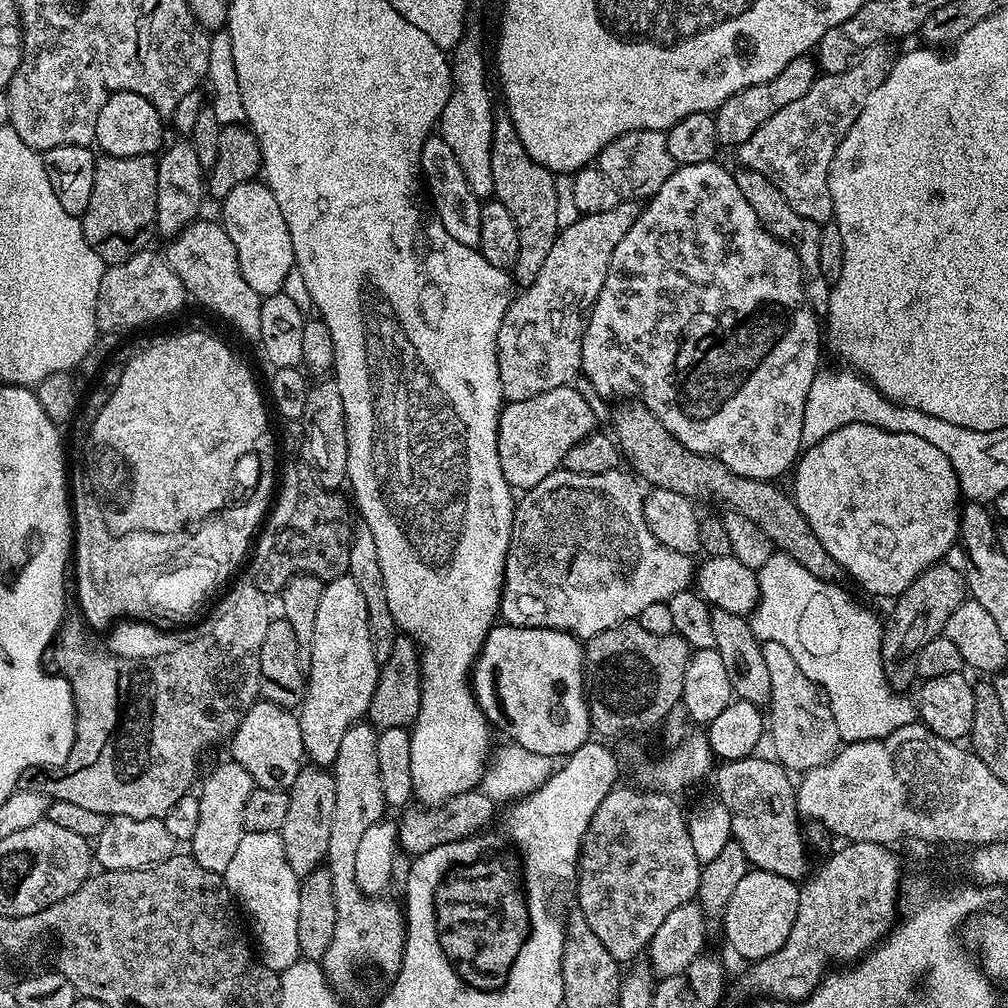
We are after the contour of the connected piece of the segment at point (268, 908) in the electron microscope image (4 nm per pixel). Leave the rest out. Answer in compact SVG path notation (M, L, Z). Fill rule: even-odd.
M245 832L238 842L234 859L222 875L226 886L232 891L233 901L239 905L247 919L248 916L252 919L250 932L258 948L258 943L261 948L258 959L277 974L294 966L294 962L301 959L298 946L298 894L301 877L296 876L294 870L290 870L290 862L286 862L286 850L282 846L279 832Z

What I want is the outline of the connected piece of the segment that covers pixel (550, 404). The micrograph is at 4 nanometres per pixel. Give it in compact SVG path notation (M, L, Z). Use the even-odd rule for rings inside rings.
M568 388L546 390L546 394L538 394L534 398L526 398L522 402L505 403L500 410L498 422L498 458L502 462L502 474L513 490L527 490L538 486L542 478L557 471L566 458L566 450L570 446L578 446L582 438L586 438L597 427L596 416L592 412L568 412Z

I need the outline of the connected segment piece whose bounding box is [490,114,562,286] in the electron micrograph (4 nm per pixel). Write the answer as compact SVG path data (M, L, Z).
M497 115L495 121L490 158L490 166L494 169L494 196L502 202L502 206L506 206L506 210L510 210L518 226L514 280L520 286L527 286L538 278L538 270L542 270L542 265L546 263L546 254L550 254L550 246L554 246L556 234L562 227L560 196L556 193L557 177L546 166L534 163L530 154L526 154L526 146L522 146L509 116Z

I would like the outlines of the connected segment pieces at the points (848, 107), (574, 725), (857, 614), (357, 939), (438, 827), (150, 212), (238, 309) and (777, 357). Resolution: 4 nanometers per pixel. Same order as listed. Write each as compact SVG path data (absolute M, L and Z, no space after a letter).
M888 42L875 44L865 48L846 70L838 74L817 75L810 90L806 90L798 102L782 106L774 118L762 122L762 126L740 144L739 163L770 178L802 218L810 218L821 226L833 219L828 175L834 154L850 126L854 126L858 114L862 114L866 98L886 82L886 74L890 74L897 58L892 48Z
M503 622L493 626L470 677L472 692L489 725L497 733L505 732L511 743L553 758L567 758L589 743L592 723L584 690L584 650L577 637L562 630L516 628Z
M772 555L766 566L758 569L758 575L760 600L750 617L754 634L761 642L779 642L781 646L786 646L786 650L790 650L794 662L798 662L798 670L802 670L802 674L806 674L810 682L818 685L828 699L834 722L838 722L838 734L844 744L883 740L895 728L911 724L917 719L918 712L913 701L911 704L902 693L895 692L900 690L894 687L889 669L880 653L881 617L878 618L870 609L863 608L846 589L839 588L839 583L814 578L814 574L806 570L806 566L789 556Z
M357 722L350 730L346 730L342 738L342 746L338 746L338 758L330 766L330 771L336 779L334 794L334 822L330 825L330 846L326 857L328 873L334 882L334 904L336 906L336 921L334 922L334 938L330 938L330 950L326 950L322 961L324 977L341 997L349 996L352 1000L360 1000L368 992L368 984L360 977L360 963L365 960L373 964L387 978L395 977L404 961L404 939L406 937L406 916L392 900L373 898L361 892L355 881L354 860L358 851L358 842L370 826L385 819L386 805L382 794L382 774L378 774L378 732L367 722Z
M475 788L452 796L445 804L435 806L412 806L405 809L399 819L398 839L401 849L410 852L412 856L428 853L435 846L468 839L483 831L496 808L495 801L481 789Z
M135 156L127 160L126 158L115 158L114 162L108 169L98 170L94 174L94 190L90 194L90 206L86 206L82 223L84 225L84 236L92 243L94 254L98 254L98 258L104 260L105 265L111 266L113 264L121 264L126 262L136 252L147 249L149 247L148 239L154 236L154 217L156 214L156 166L152 156Z
M197 218L171 241L166 251L168 265L182 278L185 293L204 308L217 312L232 328L244 336L259 337L262 330L262 297L242 278L234 242L226 234L223 223Z
M707 160L697 164L681 164L673 170L670 178L641 207L640 217L626 230L626 238L618 242L614 258L610 258L610 270L606 270L606 282L598 290L598 298L586 317L584 326L584 363L583 379L592 380L592 388L604 396L616 398L635 398L645 404L649 410L666 426L666 430L682 446L703 456L718 458L736 476L775 481L784 471L795 465L802 452L802 418L806 410L806 398L816 373L821 371L820 344L822 348L822 324L817 313L812 311L804 298L804 272L798 262L798 254L774 238L758 222L754 206L746 202L742 190L738 190L735 175L716 160Z

